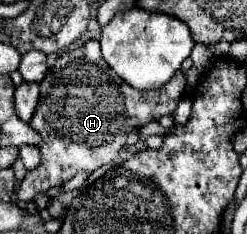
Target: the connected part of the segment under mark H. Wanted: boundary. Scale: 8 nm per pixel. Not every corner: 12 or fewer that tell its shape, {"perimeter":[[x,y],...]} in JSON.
{"perimeter":[[98,40],[64,52],[30,124],[32,202],[110,164],[136,126],[174,114],[178,70],[134,90]]}

